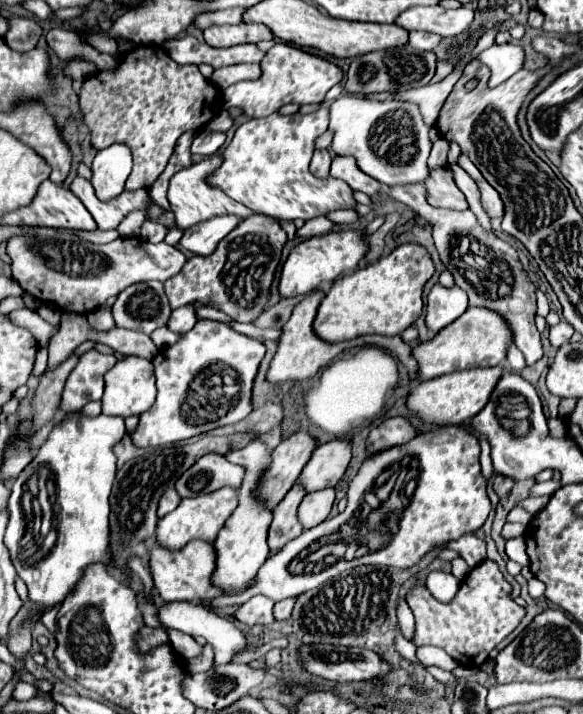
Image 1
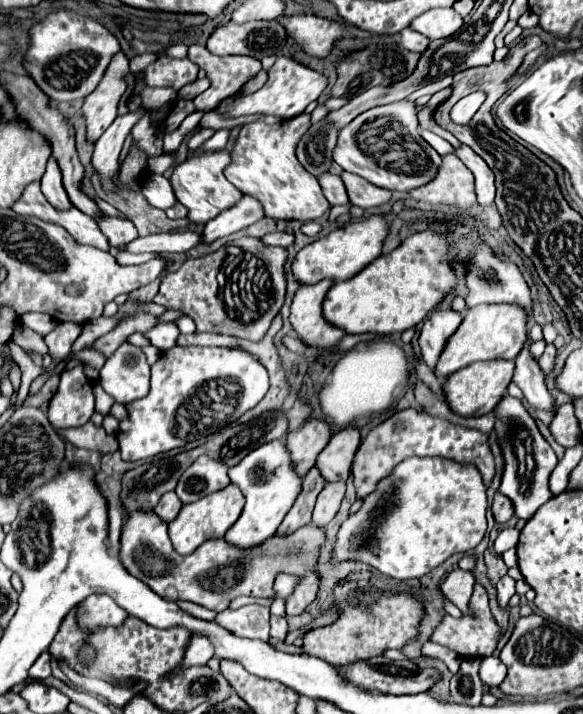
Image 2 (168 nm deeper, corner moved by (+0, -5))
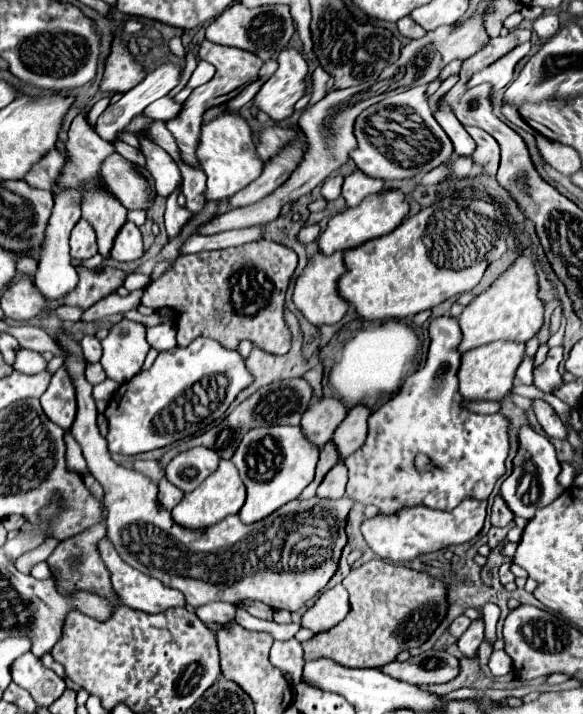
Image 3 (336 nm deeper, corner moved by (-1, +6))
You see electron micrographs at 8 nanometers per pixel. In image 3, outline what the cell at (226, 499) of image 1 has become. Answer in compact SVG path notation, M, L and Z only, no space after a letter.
M220 460L216 472L212 472L194 492L184 494L180 504L174 506L172 518L182 524L184 528L204 528L220 522L222 518L240 512L242 504L246 500L246 488L236 472L236 466L230 460Z

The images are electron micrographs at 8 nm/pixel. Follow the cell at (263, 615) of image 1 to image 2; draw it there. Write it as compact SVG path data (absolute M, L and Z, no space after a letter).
M245 605L235 611L225 609L215 621L233 635L269 641L269 607Z

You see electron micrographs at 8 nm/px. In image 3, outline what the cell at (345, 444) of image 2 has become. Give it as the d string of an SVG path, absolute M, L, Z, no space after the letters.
M358 404L358 406L348 410L348 416L336 428L332 440L338 444L340 462L346 460L346 456L356 452L356 448L360 448L364 444L366 432L368 432L368 416L370 414L372 414L372 410L368 406Z

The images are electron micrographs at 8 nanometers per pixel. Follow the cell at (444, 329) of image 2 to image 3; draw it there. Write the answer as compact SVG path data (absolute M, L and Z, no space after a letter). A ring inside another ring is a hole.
M440 316L430 322L430 350L426 358L426 366L422 370L416 370L412 376L408 376L402 382L402 388L396 396L392 396L388 402L384 402L376 412L372 412L368 420L368 438L364 446L360 446L354 454L350 454L344 464L350 472L350 480L346 486L346 494L362 502L364 506L374 504L382 514L396 514L402 508L410 506L426 506L434 510L450 512L454 510L462 500L474 498L474 500L486 500L498 482L506 474L506 456L510 450L508 442L508 418L502 414L494 416L480 416L470 410L466 410L464 398L458 392L458 378L456 372L460 368L462 354L458 352L458 344L462 340L460 326L450 316ZM418 454L426 454L432 470L420 472L414 466L414 458Z

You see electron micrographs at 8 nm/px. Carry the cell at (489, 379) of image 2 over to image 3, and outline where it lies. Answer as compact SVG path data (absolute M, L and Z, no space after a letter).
M496 340L492 344L486 344L462 354L462 364L458 370L460 394L466 400L502 400L512 388L516 368L524 358L524 348L526 348L524 342Z

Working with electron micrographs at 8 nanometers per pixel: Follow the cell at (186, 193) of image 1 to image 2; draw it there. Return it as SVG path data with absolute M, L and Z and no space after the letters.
M223 149L215 153L193 153L175 167L171 177L171 187L177 197L177 203L181 203L187 209L187 219L191 223L207 223L215 219L221 211L227 211L229 207L233 207L243 197L223 177L223 169L227 167L227 163L231 163L231 157L229 157L229 151Z

